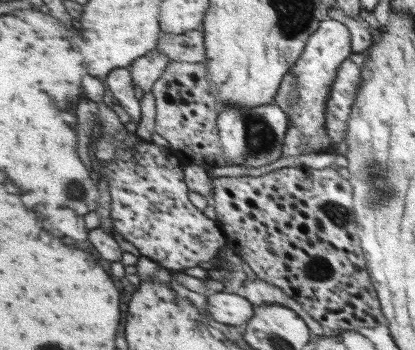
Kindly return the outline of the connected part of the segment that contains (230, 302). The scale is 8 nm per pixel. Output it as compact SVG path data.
M214 292L208 297L207 310L221 326L242 326L255 315L255 306L242 292Z

